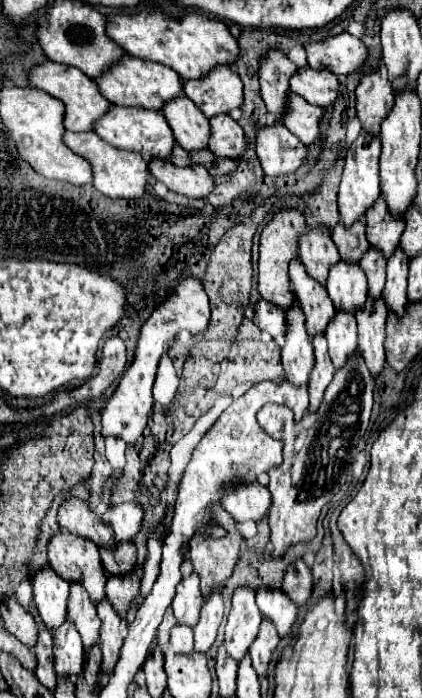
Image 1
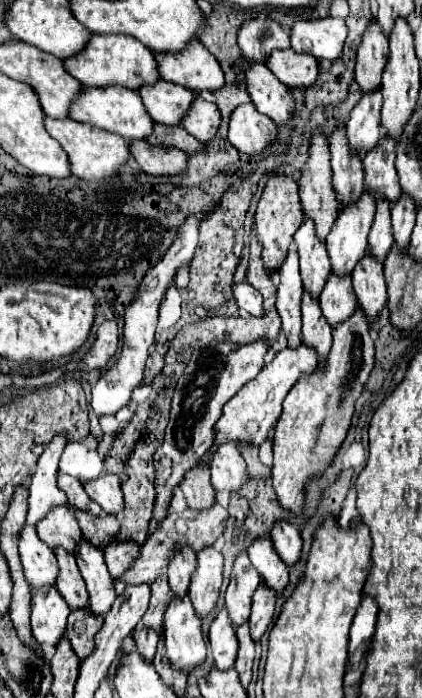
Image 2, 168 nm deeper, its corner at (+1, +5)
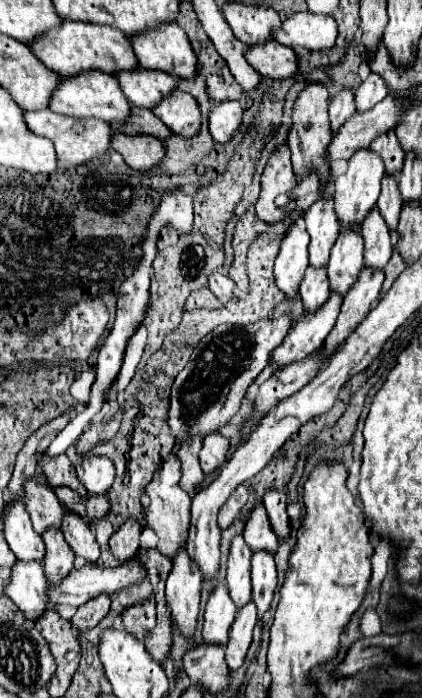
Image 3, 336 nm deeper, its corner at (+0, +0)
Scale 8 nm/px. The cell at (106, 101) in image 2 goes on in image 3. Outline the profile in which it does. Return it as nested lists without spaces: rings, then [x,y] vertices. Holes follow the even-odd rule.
[[[88,70],[88,74],[78,74],[76,78],[62,78],[50,96],[48,108],[56,114],[72,118],[100,118],[110,124],[126,122],[130,116],[130,102],[122,94],[116,78],[112,78],[112,74],[98,74],[98,70]]]

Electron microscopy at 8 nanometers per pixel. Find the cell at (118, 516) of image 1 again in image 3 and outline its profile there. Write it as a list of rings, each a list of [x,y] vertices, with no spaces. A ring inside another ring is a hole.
[[[78,454],[76,472],[88,494],[106,494],[116,476],[112,460],[98,454]]]

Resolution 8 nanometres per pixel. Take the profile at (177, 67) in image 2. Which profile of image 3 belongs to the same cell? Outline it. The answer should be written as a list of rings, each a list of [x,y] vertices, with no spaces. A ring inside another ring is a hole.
[[[168,22],[160,30],[148,30],[148,34],[130,38],[130,42],[142,68],[162,70],[176,78],[194,78],[196,54],[176,22]]]

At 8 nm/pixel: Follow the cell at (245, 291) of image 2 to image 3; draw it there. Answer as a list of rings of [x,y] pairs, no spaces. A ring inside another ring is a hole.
[[[212,272],[212,274],[208,276],[208,288],[212,290],[214,296],[224,296],[224,298],[228,298],[228,300],[236,298],[236,294],[234,294],[236,284],[234,284],[226,274]]]

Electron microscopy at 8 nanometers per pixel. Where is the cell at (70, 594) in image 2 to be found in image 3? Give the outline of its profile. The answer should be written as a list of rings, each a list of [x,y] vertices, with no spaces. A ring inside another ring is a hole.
[[[44,530],[42,540],[46,544],[46,554],[42,560],[44,574],[48,574],[48,582],[58,584],[74,568],[72,548],[64,542],[60,530]]]

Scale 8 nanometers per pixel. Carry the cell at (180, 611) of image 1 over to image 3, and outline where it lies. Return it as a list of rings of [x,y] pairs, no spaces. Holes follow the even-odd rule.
[[[170,452],[158,466],[158,476],[152,478],[152,482],[144,488],[144,494],[150,498],[150,504],[144,508],[144,528],[150,528],[158,536],[158,550],[174,558],[176,552],[186,544],[188,540],[188,526],[190,526],[190,494],[180,488],[180,460],[174,452]]]

